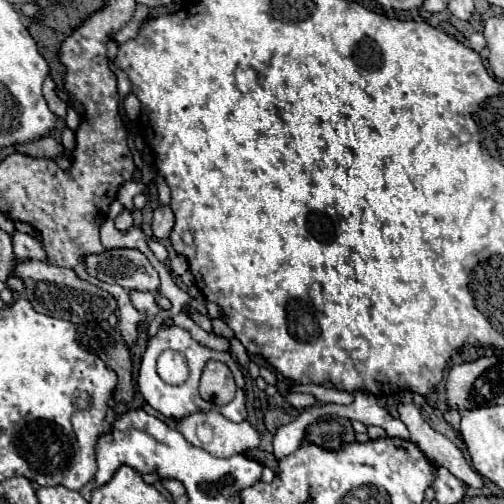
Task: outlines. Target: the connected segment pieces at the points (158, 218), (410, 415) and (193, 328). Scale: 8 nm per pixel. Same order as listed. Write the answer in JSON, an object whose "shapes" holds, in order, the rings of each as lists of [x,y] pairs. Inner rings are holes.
{"shapes":[[[[158,207],[154,211],[154,219],[152,219],[152,231],[156,239],[166,239],[172,231],[174,225],[174,215],[170,211],[170,207]]],[[[400,403],[398,415],[410,431],[410,441],[416,443],[426,453],[428,459],[436,461],[436,465],[444,465],[452,475],[456,475],[468,487],[484,487],[482,475],[470,467],[462,449],[458,449],[456,443],[452,443],[444,435],[436,433],[424,421],[420,409],[414,403]]],[[[190,319],[190,327],[186,327],[186,329],[194,335],[194,339],[198,339],[200,343],[204,343],[204,345],[208,345],[212,349],[218,349],[218,351],[226,351],[228,349],[228,339],[224,339],[224,337],[212,337],[212,335],[204,333],[192,319]]]]}

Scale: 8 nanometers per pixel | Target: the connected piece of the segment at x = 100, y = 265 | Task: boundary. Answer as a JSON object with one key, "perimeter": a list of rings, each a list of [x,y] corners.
{"perimeter":[[[106,249],[100,255],[88,255],[84,257],[84,265],[88,269],[88,275],[104,281],[104,283],[116,283],[128,291],[136,289],[136,291],[154,291],[160,285],[158,273],[154,271],[154,267],[150,265],[150,261],[146,259],[144,253],[140,253],[138,249]]]}

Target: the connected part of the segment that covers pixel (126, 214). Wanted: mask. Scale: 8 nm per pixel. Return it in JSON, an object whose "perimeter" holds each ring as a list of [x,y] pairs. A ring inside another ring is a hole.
{"perimeter":[[[124,209],[124,211],[114,219],[114,225],[116,225],[118,231],[126,233],[126,231],[132,227],[132,213],[130,213],[128,209]]]}

